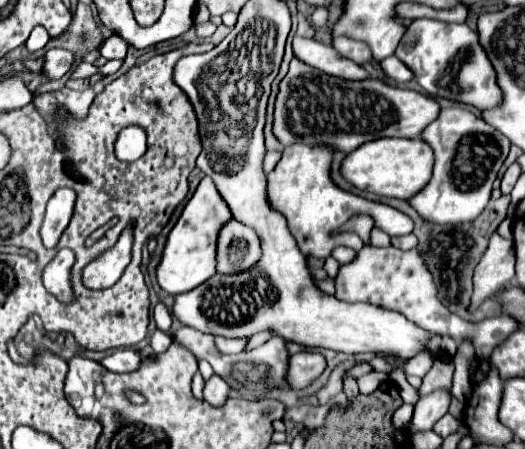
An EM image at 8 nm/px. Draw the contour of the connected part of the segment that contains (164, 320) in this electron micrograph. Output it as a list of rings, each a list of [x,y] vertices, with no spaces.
[[[159,302],[157,306],[155,306],[155,312],[153,312],[153,318],[155,318],[155,324],[157,324],[157,328],[159,330],[163,330],[163,332],[167,332],[169,328],[171,328],[171,322],[173,322],[173,318],[171,318],[171,314],[169,314],[169,310]]]

